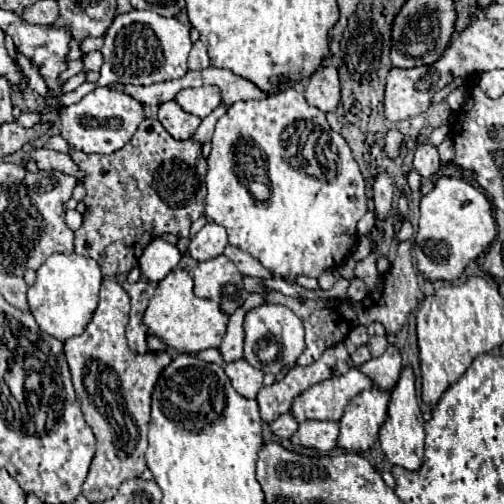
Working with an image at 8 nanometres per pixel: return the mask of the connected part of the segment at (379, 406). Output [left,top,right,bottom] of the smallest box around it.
[336,388,388,452]

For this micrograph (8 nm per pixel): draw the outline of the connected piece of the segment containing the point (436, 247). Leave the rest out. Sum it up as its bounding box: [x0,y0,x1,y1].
[414,176,496,282]

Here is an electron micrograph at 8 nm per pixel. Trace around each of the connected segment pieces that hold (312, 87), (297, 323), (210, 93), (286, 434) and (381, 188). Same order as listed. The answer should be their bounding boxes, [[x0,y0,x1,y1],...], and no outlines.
[[304,66,340,112],[244,302,304,374],[176,86,220,118],[270,414,298,438],[374,172,394,222]]

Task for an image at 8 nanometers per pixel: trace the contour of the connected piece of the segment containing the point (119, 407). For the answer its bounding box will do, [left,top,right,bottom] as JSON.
[64,278,170,502]

